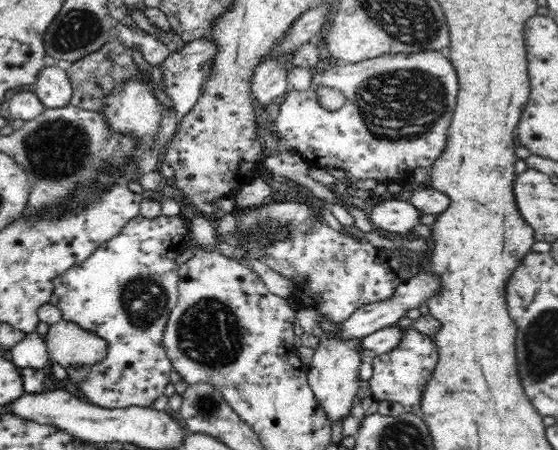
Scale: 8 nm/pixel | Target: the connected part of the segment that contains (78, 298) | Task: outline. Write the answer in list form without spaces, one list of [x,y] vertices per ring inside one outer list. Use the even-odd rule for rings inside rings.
[[[181,214],[174,216],[159,215],[157,218],[145,218],[144,216],[136,216],[130,218],[130,220],[121,228],[121,231],[117,236],[109,239],[105,244],[97,247],[97,250],[93,251],[93,254],[89,255],[89,258],[83,260],[79,264],[75,264],[54,278],[54,293],[59,297],[58,307],[61,309],[62,318],[68,320],[69,322],[76,322],[81,328],[85,330],[90,330],[104,338],[109,345],[108,353],[106,357],[97,364],[87,367],[69,367],[68,376],[70,376],[70,381],[75,382],[77,388],[83,392],[85,400],[89,403],[94,403],[95,405],[101,405],[102,407],[108,409],[120,409],[128,406],[141,406],[149,407],[153,404],[154,400],[157,400],[159,396],[163,395],[163,391],[167,384],[169,384],[169,376],[173,372],[173,365],[165,353],[165,347],[163,347],[161,338],[163,336],[163,330],[165,328],[166,322],[169,318],[170,312],[175,308],[179,300],[179,273],[181,264],[177,263],[175,258],[179,256],[182,252],[188,249],[188,243],[190,238],[190,228],[191,224],[188,222],[187,218]]]

